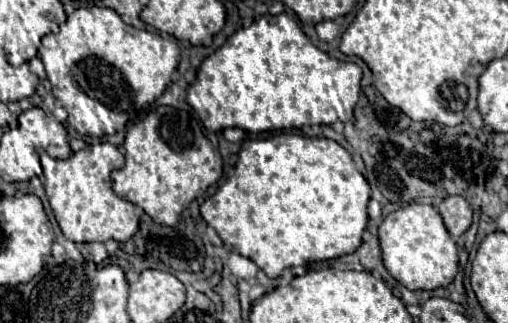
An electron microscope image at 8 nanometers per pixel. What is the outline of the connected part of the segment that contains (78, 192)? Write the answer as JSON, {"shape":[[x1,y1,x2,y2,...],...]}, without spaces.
{"shape":[[109,142,85,146,83,150,75,152,67,160,55,160,41,152,41,166,45,174,45,192,55,214,59,228,63,230,65,238,71,242,127,242,139,230,142,209,119,196,111,190,109,174,113,170,123,168,125,158,123,154]]}

